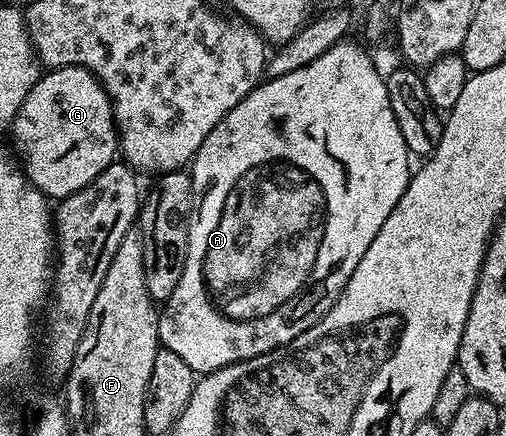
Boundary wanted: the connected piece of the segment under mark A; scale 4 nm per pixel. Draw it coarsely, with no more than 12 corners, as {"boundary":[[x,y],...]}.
{"boundary":[[350,39],[189,166],[161,348],[297,342],[412,176]]}

